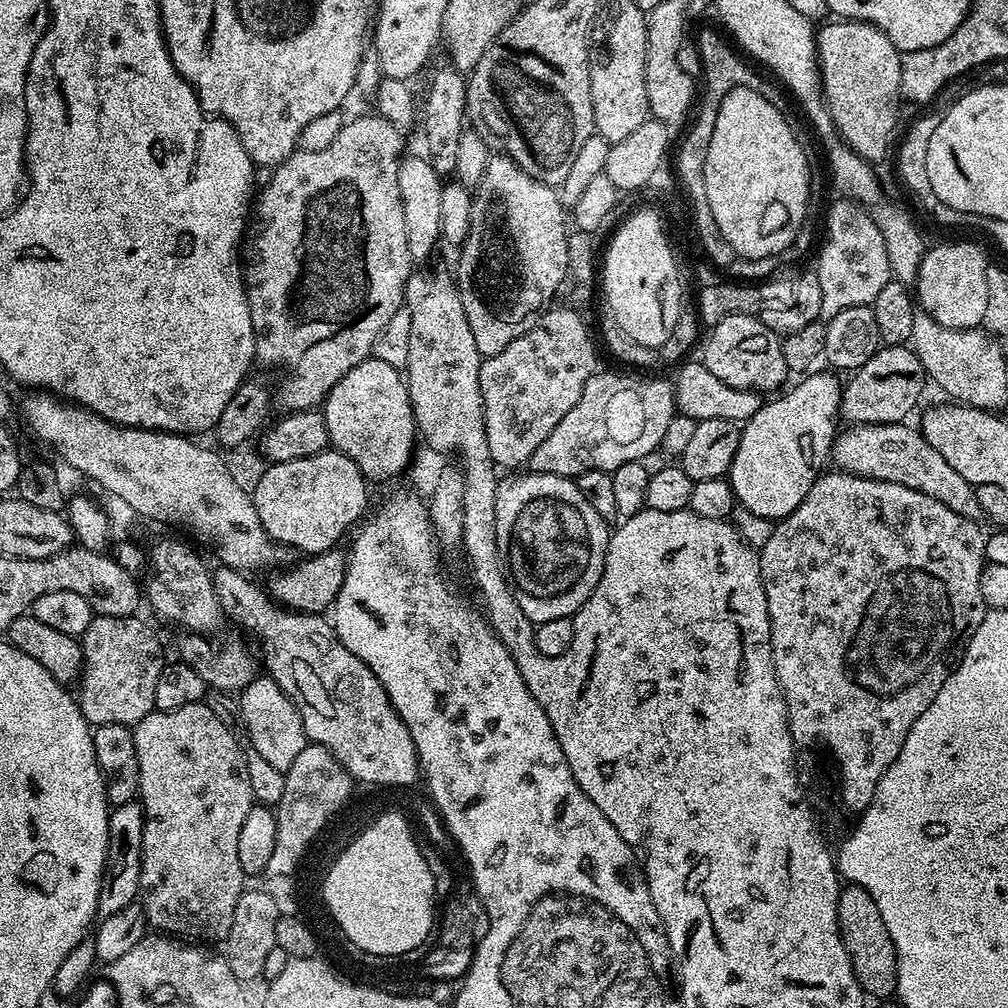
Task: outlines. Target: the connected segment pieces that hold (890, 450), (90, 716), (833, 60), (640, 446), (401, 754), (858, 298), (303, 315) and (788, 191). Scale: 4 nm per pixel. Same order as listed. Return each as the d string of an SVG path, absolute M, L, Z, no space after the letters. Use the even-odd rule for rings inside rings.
M901 422L898 424L854 424L845 427L845 432L843 429L832 441L831 467L855 476L865 476L882 482L898 482L898 486L910 486L910 490L930 494L930 498L942 502L942 506L950 506L954 514L962 514L962 518L979 521L982 517L982 506L978 506L974 485L966 482L966 478L962 478L962 474L958 474L958 470L954 470L954 466L950 466L950 462L946 462L946 458L942 458L942 454L938 454L934 446L930 446L930 442L926 442L924 435L913 425L911 428L910 425L911 423Z
M93 615L80 640L84 669L78 681L80 712L89 725L126 724L134 726L154 711L154 689L166 663L160 640L135 616Z
M837 19L836 24L825 23L816 32L816 55L824 99L832 114L839 139L862 159L877 162L888 152L896 115L900 112L902 97L901 52L872 24L860 20Z
M597 371L596 375L586 382L582 389L582 398L578 406L573 406L570 414L550 430L546 442L534 450L527 467L534 472L554 474L575 478L586 474L586 470L602 470L612 473L618 466L626 466L626 462L643 461L652 451L657 451L662 442L662 434L666 434L666 426L670 426L673 416L677 415L676 389L669 380L639 380L636 376L619 376L616 372Z
M216 566L211 569L214 594L223 615L228 616L240 628L245 628L260 643L259 655L266 667L267 675L271 676L286 695L296 703L300 711L305 737L313 744L320 744L344 769L353 781L360 780L367 786L387 786L394 788L406 783L416 784L418 780L418 761L416 747L410 738L410 730L400 721L399 714L394 710L386 690L378 682L378 678L338 638L335 627L324 621L323 615L315 612L294 612L276 603L263 587L248 581L249 577L236 568Z
M838 200L828 212L828 237L820 248L820 261L814 265L818 286L822 286L820 320L824 322L842 314L842 310L850 310L850 306L871 306L882 286L893 279L886 243L872 217L852 200Z
M379 114L360 116L357 120L349 119L342 130L338 130L338 138L326 146L326 150L306 152L297 150L281 164L275 165L272 177L264 189L259 189L258 199L254 204L254 219L250 224L250 235L242 248L242 271L244 283L248 289L248 305L250 306L250 322L254 322L256 335L256 360L264 364L277 364L280 368L288 368L288 377L274 392L275 399L288 412L303 412L323 405L328 391L342 379L358 362L372 356L372 347L378 338L390 326L390 318L399 308L405 307L404 287L408 277L414 271L414 261L406 242L406 218L402 210L402 198L398 190L398 170L400 161L405 155L405 134L395 124L385 120Z
M735 88L726 94L722 106L718 110L718 118L714 122L714 134L710 138L710 150L706 154L706 197L710 204L710 211L714 214L721 238L728 244L729 249L737 257L746 260L757 260L758 258L779 257L791 244L796 241L796 235L805 227L804 219L808 216L808 199L812 196L812 168L808 165L808 156L800 145L794 129L788 125L785 113L771 99L763 96L763 91L754 88Z

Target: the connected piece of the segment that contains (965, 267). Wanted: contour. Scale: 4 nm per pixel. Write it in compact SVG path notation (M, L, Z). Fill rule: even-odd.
M940 244L937 248L929 247L921 258L921 266L917 272L914 283L914 296L919 307L934 318L943 328L949 330L976 330L983 322L983 315L986 313L987 290L986 272L990 260L984 257L984 252L976 244Z

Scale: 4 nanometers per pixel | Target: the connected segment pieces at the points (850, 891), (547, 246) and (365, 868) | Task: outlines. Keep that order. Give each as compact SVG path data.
M857 884L841 887L838 898L838 922L840 923L840 937L846 946L852 969L865 997L877 996L880 1000L886 999L887 996L895 997L898 986L898 966L896 965L894 942L890 938L890 930L886 930L886 922L882 922L882 914L878 914L878 905L874 903L874 898L870 898L870 894L865 888L860 888Z
M489 155L486 174L472 195L470 234L458 250L460 261L454 271L456 291L460 294L462 310L466 314L466 322L470 322L474 346L478 346L481 357L487 358L506 350L514 338L534 327L555 301L552 299L568 275L566 246L569 231L566 209L560 202L559 191L553 185L530 178L530 174L523 172L506 155Z
M389 815L386 819L378 822L377 829L370 829L368 836L358 838L354 842L354 846L337 862L334 870L329 872L330 878L328 880L328 905L335 911L340 922L344 925L349 935L353 936L353 939L357 940L361 946L367 946L370 950L385 950L388 952L398 952L405 950L406 947L413 953L419 949L419 944L424 939L431 937L434 932L434 916L432 920L432 907L436 904L438 899L438 893L436 891L436 883L434 878L430 874L430 866L426 866L426 858L424 857L421 845L418 840L408 840L408 828L404 821L396 821L395 818L391 818Z

